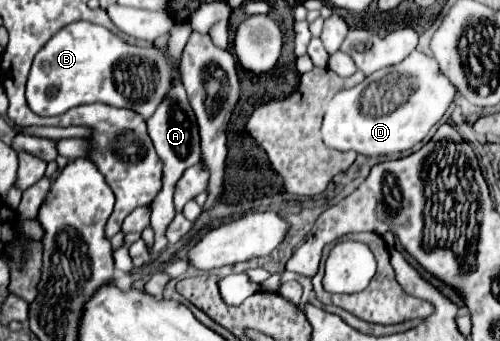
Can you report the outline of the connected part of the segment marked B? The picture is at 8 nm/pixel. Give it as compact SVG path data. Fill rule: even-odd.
M73 22L65 28L61 28L35 56L29 78L27 78L27 106L39 114L39 116L57 116L67 112L69 108L91 104L91 102L103 102L109 106L129 108L139 112L143 118L149 118L155 112L155 106L159 106L159 100L167 94L167 88L171 86L171 66L167 64L165 56L155 46L131 46L123 42L119 36L109 32L103 26L97 26L93 22Z

